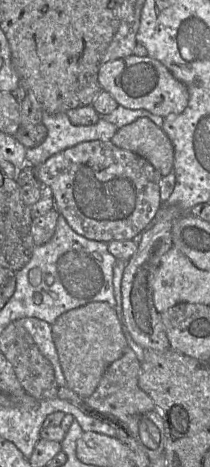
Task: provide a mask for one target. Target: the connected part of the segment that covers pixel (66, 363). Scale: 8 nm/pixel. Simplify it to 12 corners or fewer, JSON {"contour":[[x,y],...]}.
{"contour":[[107,302],[61,314],[52,339],[85,399],[129,347]]}

